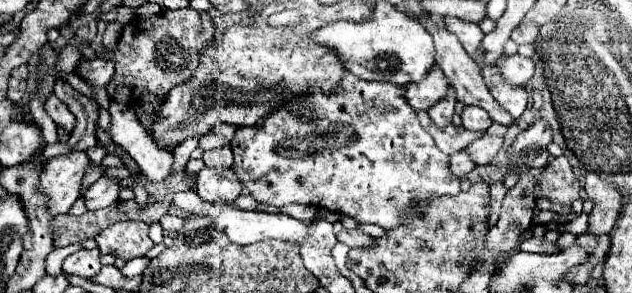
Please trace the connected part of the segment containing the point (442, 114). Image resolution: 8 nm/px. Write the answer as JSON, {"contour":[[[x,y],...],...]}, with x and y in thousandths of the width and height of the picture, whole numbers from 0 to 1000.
{"contour":[[[712,297],[709,324],[706,324],[696,352],[690,352],[690,358],[684,358],[684,365],[677,372],[677,392],[684,399],[684,413],[687,413],[693,433],[703,433],[703,427],[709,427],[709,420],[715,413],[718,358],[722,358],[722,317],[718,317],[718,297]]]}

